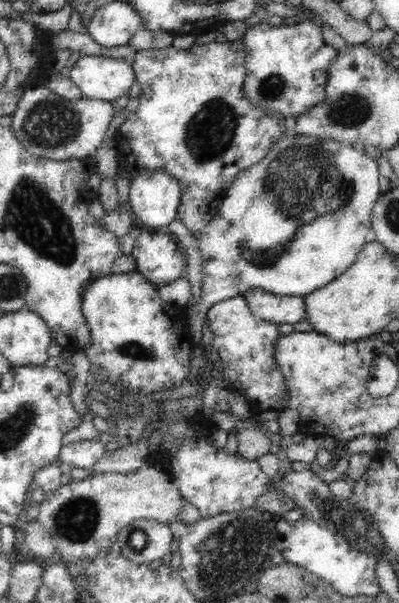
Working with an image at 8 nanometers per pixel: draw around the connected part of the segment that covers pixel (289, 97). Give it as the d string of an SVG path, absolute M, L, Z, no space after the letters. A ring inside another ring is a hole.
M311 20L280 26L272 26L269 22L257 23L247 28L247 33L243 34L241 40L247 49L243 94L255 108L269 113L279 113L283 118L291 116L299 118L325 99L324 89L328 83L327 67L335 59L338 50L325 42L321 28Z

